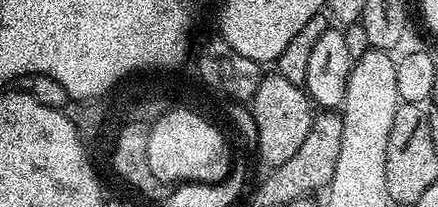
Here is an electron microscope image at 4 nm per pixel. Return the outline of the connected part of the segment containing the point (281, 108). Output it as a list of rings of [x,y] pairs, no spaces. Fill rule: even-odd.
[[[275,72],[265,73],[262,84],[258,84],[258,92],[254,92],[250,109],[257,126],[258,157],[268,165],[275,168],[286,164],[298,148],[302,148],[302,140],[310,132],[314,117],[314,103],[308,96],[308,91],[298,84],[290,84],[286,76]]]

